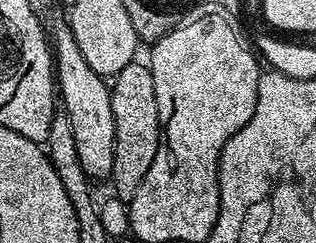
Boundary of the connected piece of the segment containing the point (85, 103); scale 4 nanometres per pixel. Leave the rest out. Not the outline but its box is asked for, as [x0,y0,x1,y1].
[51,24,115,179]

